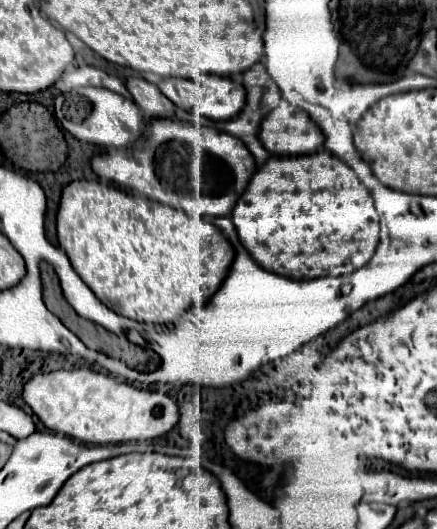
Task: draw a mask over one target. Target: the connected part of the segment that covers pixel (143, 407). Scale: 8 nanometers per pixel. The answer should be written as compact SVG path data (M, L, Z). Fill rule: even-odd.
M89 368L35 374L23 386L23 400L31 406L31 410L45 424L45 428L89 444L119 444L129 440L151 440L167 434L179 422L179 406L169 396L157 392L141 392L129 384L117 382L111 376L93 372Z

